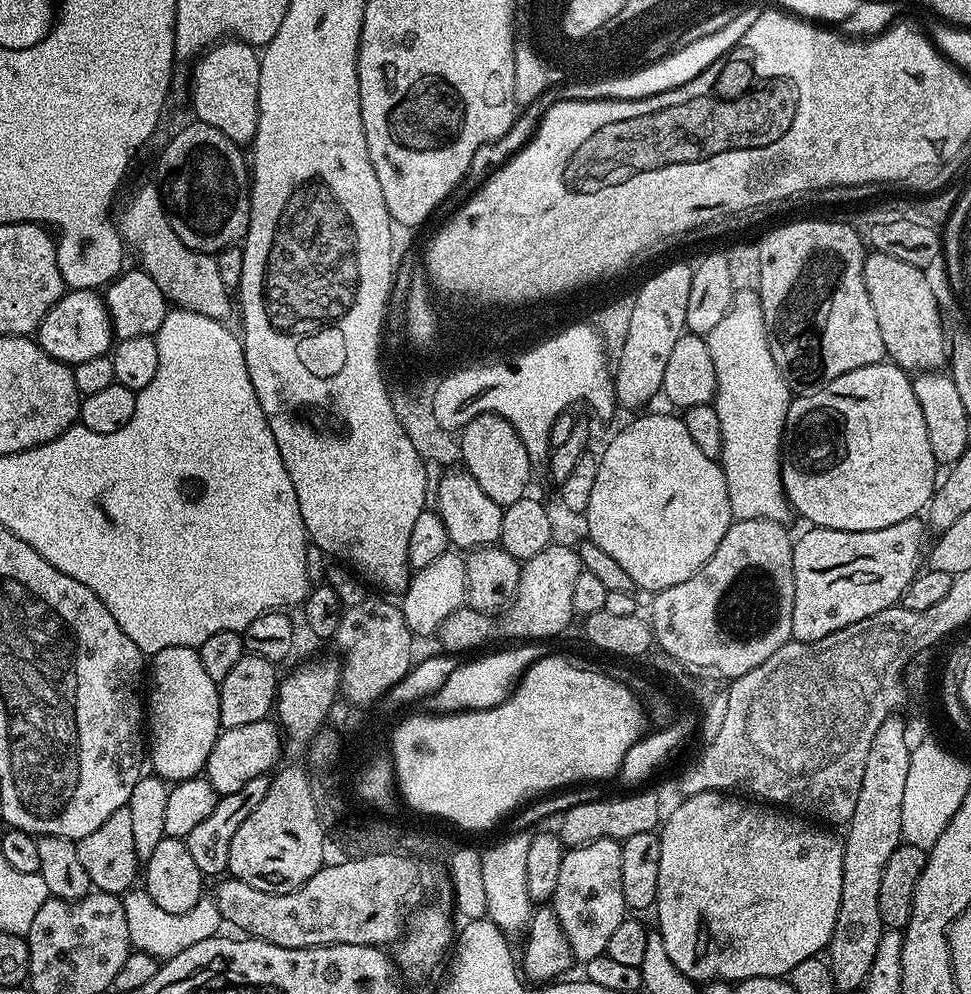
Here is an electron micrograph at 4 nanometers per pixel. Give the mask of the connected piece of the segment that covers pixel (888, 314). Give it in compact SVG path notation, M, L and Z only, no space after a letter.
M869 251L864 257L862 282L866 282L866 294L870 294L870 306L874 306L874 315L878 321L878 330L882 333L882 342L887 359L897 364L909 374L934 372L945 367L949 359L949 341L946 339L944 324L940 321L942 309L937 289L927 280L925 269L910 266L910 262L901 262L890 258L890 254Z

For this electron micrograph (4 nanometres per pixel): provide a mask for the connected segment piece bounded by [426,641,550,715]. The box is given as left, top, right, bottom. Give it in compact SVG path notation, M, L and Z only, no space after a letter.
M529 641L459 663L444 686L427 698L426 706L429 706L427 709L441 715L448 715L451 712L476 712L478 709L492 709L500 705L508 697L525 670L534 661L549 655L548 646L544 642Z

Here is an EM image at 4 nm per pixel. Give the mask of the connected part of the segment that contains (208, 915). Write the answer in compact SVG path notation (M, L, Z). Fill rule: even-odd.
M129 890L123 893L122 899L126 910L126 922L130 926L130 942L133 949L155 956L160 962L182 954L182 950L194 946L194 942L202 942L217 935L222 928L218 906L212 898L201 898L194 906L194 910L186 910L186 914L170 914L162 910L162 906L157 906L154 898L150 898L150 894L143 890Z

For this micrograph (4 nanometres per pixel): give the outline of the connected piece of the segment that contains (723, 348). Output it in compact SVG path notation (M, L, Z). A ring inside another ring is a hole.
M737 291L733 295L730 310L722 318L722 322L718 322L718 326L714 326L714 330L707 333L706 339L710 346L710 358L714 360L716 375L714 407L718 414L718 422L722 422L722 450L718 463L726 478L732 515L736 520L787 521L787 516L790 516L790 505L784 496L780 477L780 445L784 435L786 414L788 407L792 405L794 392L778 370L774 354L770 354L759 295L755 291Z

